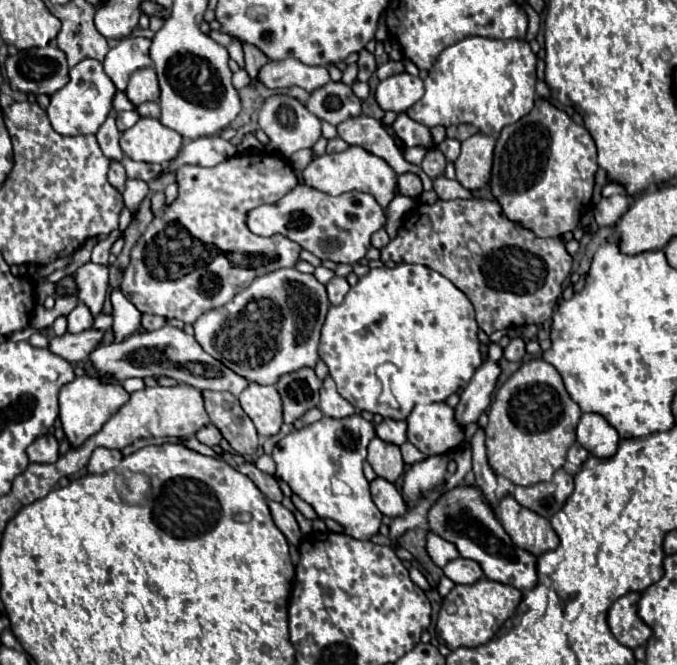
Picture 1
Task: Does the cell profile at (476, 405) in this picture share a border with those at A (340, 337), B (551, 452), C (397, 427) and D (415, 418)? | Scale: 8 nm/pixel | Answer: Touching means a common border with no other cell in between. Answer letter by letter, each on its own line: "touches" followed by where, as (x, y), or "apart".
A: touches (473, 374)
B: touches (492, 398)
C: apart
D: touches (454, 421)

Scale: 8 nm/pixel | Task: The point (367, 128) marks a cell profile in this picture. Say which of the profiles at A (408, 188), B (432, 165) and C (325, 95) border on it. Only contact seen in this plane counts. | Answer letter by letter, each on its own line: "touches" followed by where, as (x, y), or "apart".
A: touches (415, 174)
B: touches (425, 173)
C: touches (349, 118)

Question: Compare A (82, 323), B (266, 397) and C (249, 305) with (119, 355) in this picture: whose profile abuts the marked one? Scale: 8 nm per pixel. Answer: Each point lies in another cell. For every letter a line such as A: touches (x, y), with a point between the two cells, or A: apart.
A: apart
B: touches (243, 389)
C: touches (219, 360)

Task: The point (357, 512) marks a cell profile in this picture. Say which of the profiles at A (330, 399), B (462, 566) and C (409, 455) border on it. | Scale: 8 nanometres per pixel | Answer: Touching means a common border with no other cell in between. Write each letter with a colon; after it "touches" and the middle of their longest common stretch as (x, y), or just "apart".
A: touches (339, 418)
B: apart
C: apart

